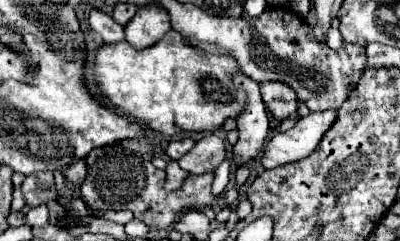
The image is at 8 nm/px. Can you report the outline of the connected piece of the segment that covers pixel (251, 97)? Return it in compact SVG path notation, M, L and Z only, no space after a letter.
M243 73L233 75L231 81L239 85L247 95L243 111L235 119L237 129L239 129L239 141L233 147L235 159L239 161L239 165L243 165L245 161L253 159L263 149L267 131L269 131L269 119L267 119L267 111L259 93L259 83L249 79Z

